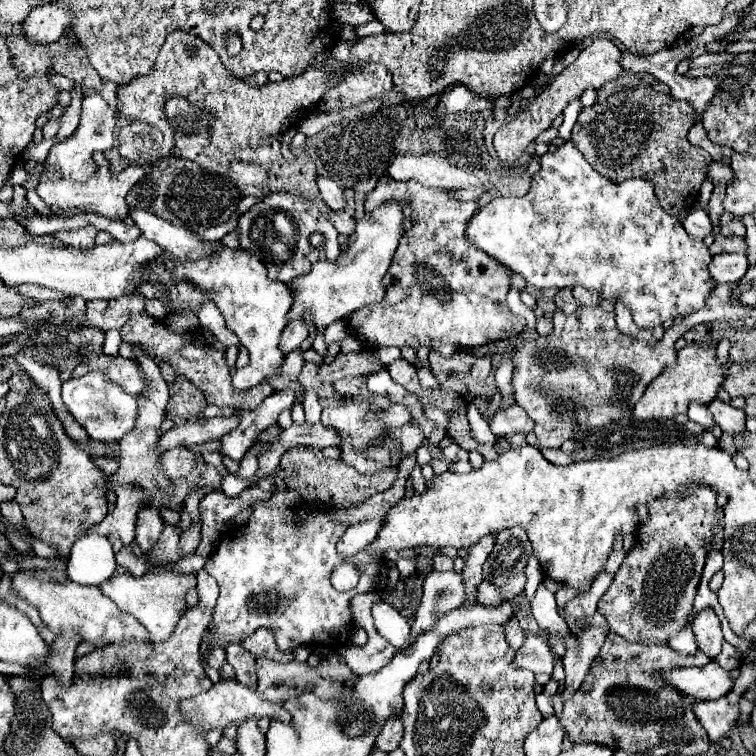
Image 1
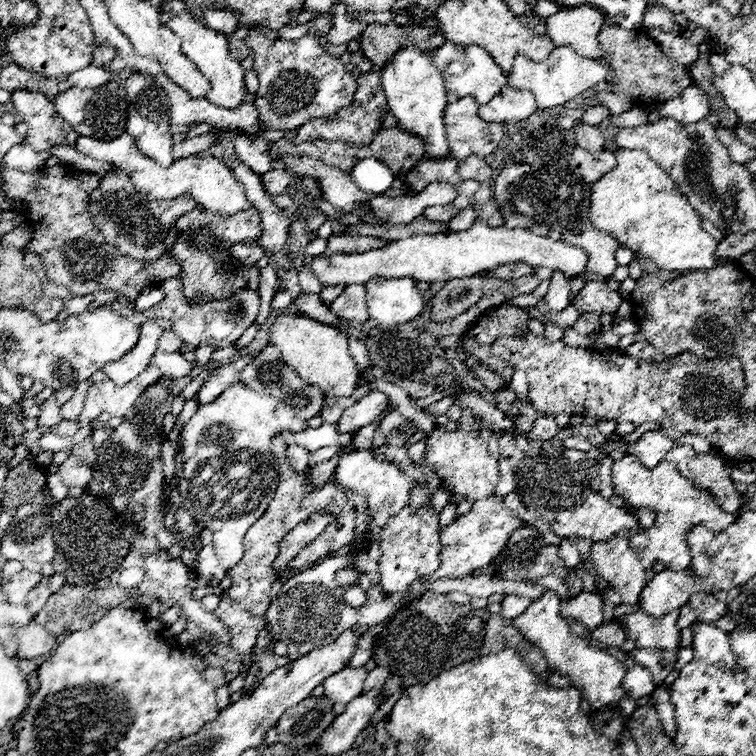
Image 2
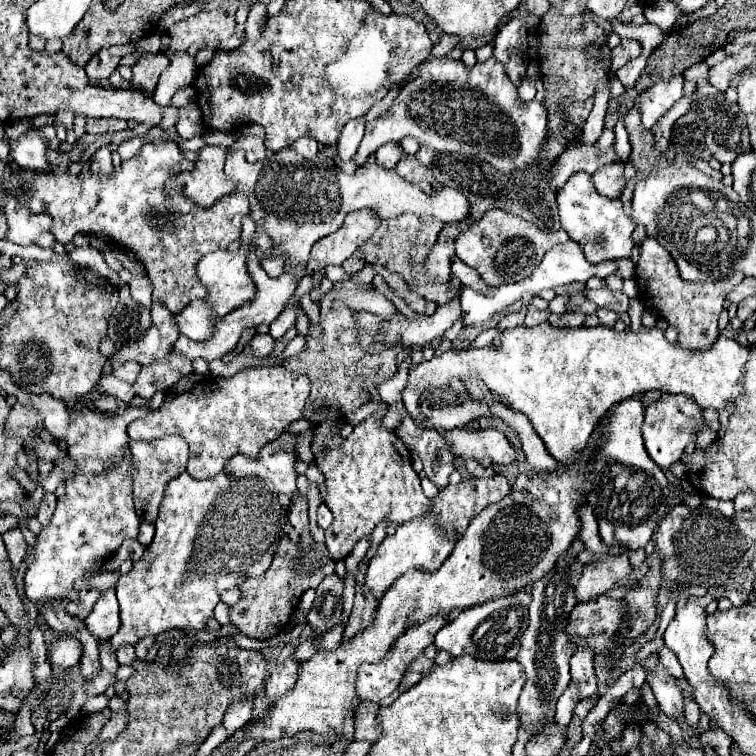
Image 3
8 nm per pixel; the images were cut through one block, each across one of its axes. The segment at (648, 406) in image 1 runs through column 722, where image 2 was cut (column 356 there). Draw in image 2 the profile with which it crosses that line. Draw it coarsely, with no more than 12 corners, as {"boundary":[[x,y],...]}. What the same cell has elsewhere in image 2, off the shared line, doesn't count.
{"boundary":[[280,314],[268,344],[326,396],[352,396],[360,370],[336,328]]}

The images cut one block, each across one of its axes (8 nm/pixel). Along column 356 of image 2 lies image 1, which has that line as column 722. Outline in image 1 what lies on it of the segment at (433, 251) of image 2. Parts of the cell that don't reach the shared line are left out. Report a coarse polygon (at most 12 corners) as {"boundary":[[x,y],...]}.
{"boundary":[[716,254],[708,266],[718,284],[738,282],[744,254]]}

